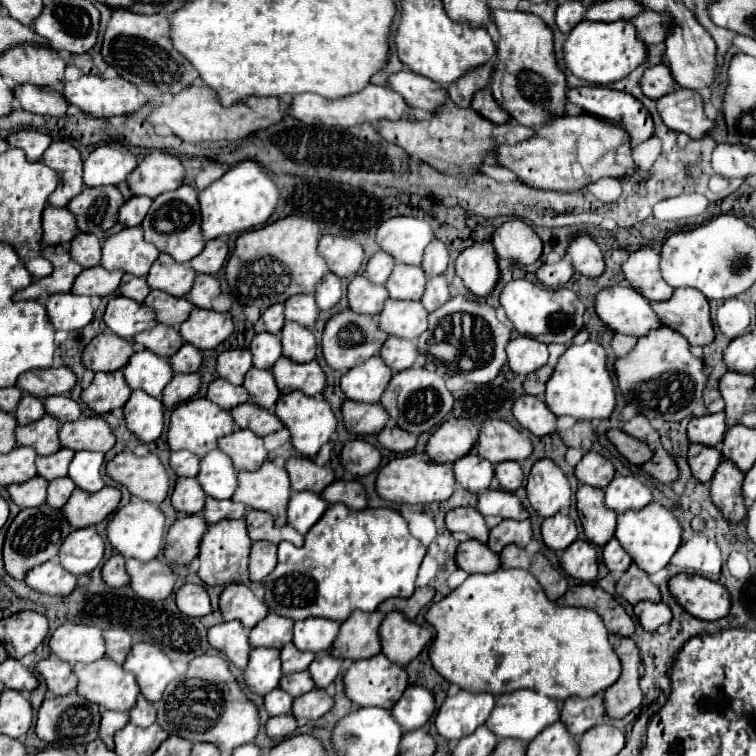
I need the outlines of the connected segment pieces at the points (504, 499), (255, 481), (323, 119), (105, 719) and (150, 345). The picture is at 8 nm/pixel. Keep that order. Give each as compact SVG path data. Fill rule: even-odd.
M504 489L488 491L478 499L478 511L482 515L500 515L502 519L516 519L524 521L528 519L528 511L524 509L522 501Z
M264 461L258 471L240 471L238 489L234 501L244 503L248 509L260 509L274 515L276 525L286 525L286 509L292 489L290 479L284 467L278 467L274 461Z
M366 85L366 89L362 89L360 93L338 97L338 99L326 99L316 93L300 93L300 95L294 95L290 101L290 115L310 125L354 127L364 121L370 121L370 123L376 123L380 119L396 121L404 115L404 111L406 111L404 99L398 97L398 93L394 93L390 87L380 87L380 85Z
M104 711L102 713L98 735L106 743L108 749L114 749L114 733L120 731L128 721L130 721L128 713L122 713L122 711Z
M156 323L152 329L138 333L134 337L134 343L144 345L146 349L154 351L156 355L170 359L184 345L184 339L178 329L164 325L164 323Z

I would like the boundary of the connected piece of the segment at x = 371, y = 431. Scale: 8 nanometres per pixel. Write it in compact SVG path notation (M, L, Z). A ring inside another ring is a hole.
M352 399L344 401L342 415L346 429L358 435L378 435L390 421L390 415L380 403L360 403Z

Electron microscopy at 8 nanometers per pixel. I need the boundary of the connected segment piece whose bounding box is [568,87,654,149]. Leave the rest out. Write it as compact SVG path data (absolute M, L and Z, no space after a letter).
M580 87L568 91L568 101L582 111L602 117L606 121L618 121L630 137L630 147L638 147L652 137L654 125L646 107L624 91L608 87Z

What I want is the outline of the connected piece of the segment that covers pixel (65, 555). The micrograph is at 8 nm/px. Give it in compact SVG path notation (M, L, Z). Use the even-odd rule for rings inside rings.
M84 527L72 531L70 537L66 537L58 559L66 571L74 575L86 575L100 565L104 549L104 539L96 531L96 527Z

